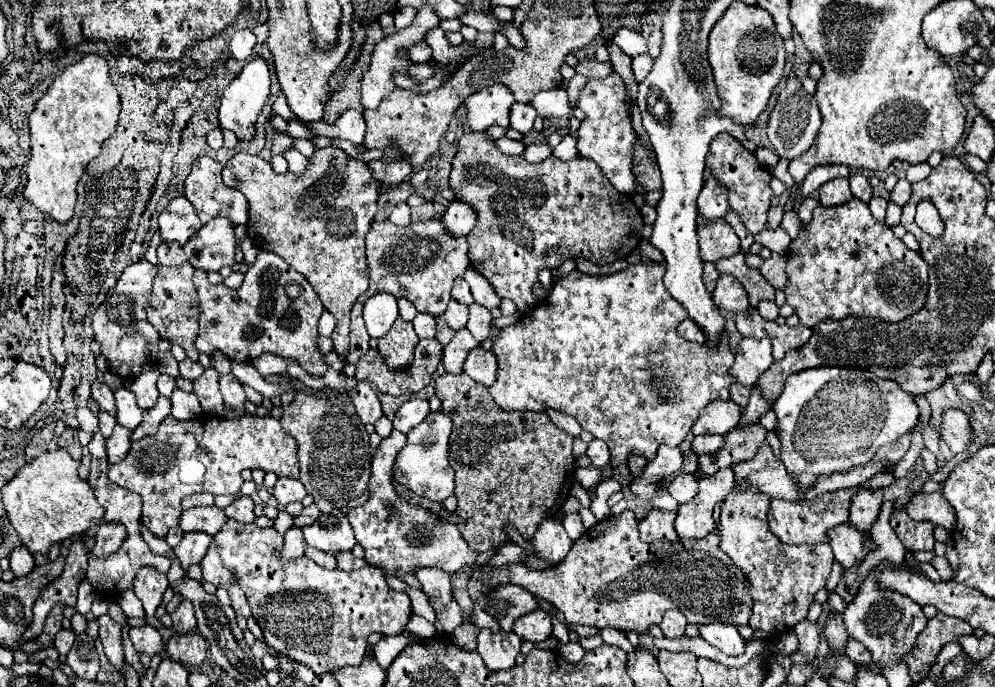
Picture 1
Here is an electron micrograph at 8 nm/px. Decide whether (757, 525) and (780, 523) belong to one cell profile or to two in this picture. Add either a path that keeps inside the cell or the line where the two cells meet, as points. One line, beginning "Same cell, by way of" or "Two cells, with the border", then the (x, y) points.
Two cells, with the border (770, 499), (767, 515), (769, 527), (783, 543), (796, 546), (829, 543)

